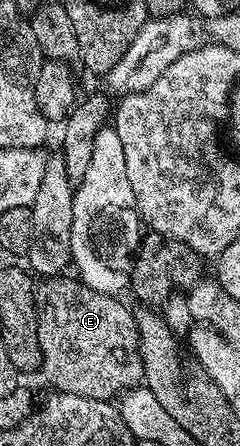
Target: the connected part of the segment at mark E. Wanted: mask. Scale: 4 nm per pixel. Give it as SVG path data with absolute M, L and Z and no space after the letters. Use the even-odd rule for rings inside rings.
M61 275L58 277L43 278L36 285L36 310L38 311L38 343L42 347L42 363L40 369L46 380L52 384L53 390L70 395L82 395L86 399L98 399L99 401L112 401L128 392L129 389L137 388L144 379L144 364L140 354L140 340L138 339L138 327L136 326L136 314L130 308L120 302L115 296L108 293L99 293L90 287L86 287L84 282L75 276Z

